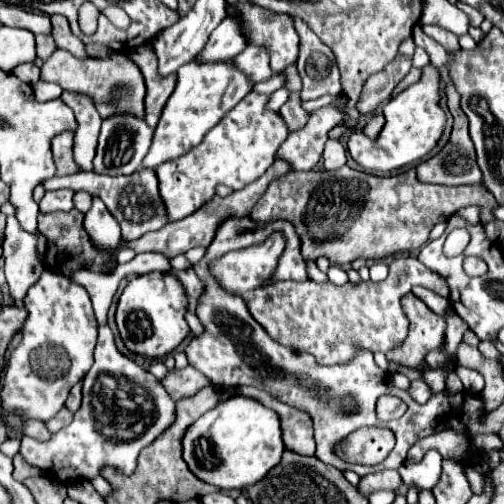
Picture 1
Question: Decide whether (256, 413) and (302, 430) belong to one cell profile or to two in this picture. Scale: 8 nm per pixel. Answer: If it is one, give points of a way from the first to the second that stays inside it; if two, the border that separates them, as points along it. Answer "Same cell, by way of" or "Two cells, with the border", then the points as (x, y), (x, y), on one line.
Two cells, with the border (235, 393), (253, 398), (260, 402), (260, 404), (278, 413), (281, 437), (285, 449)

